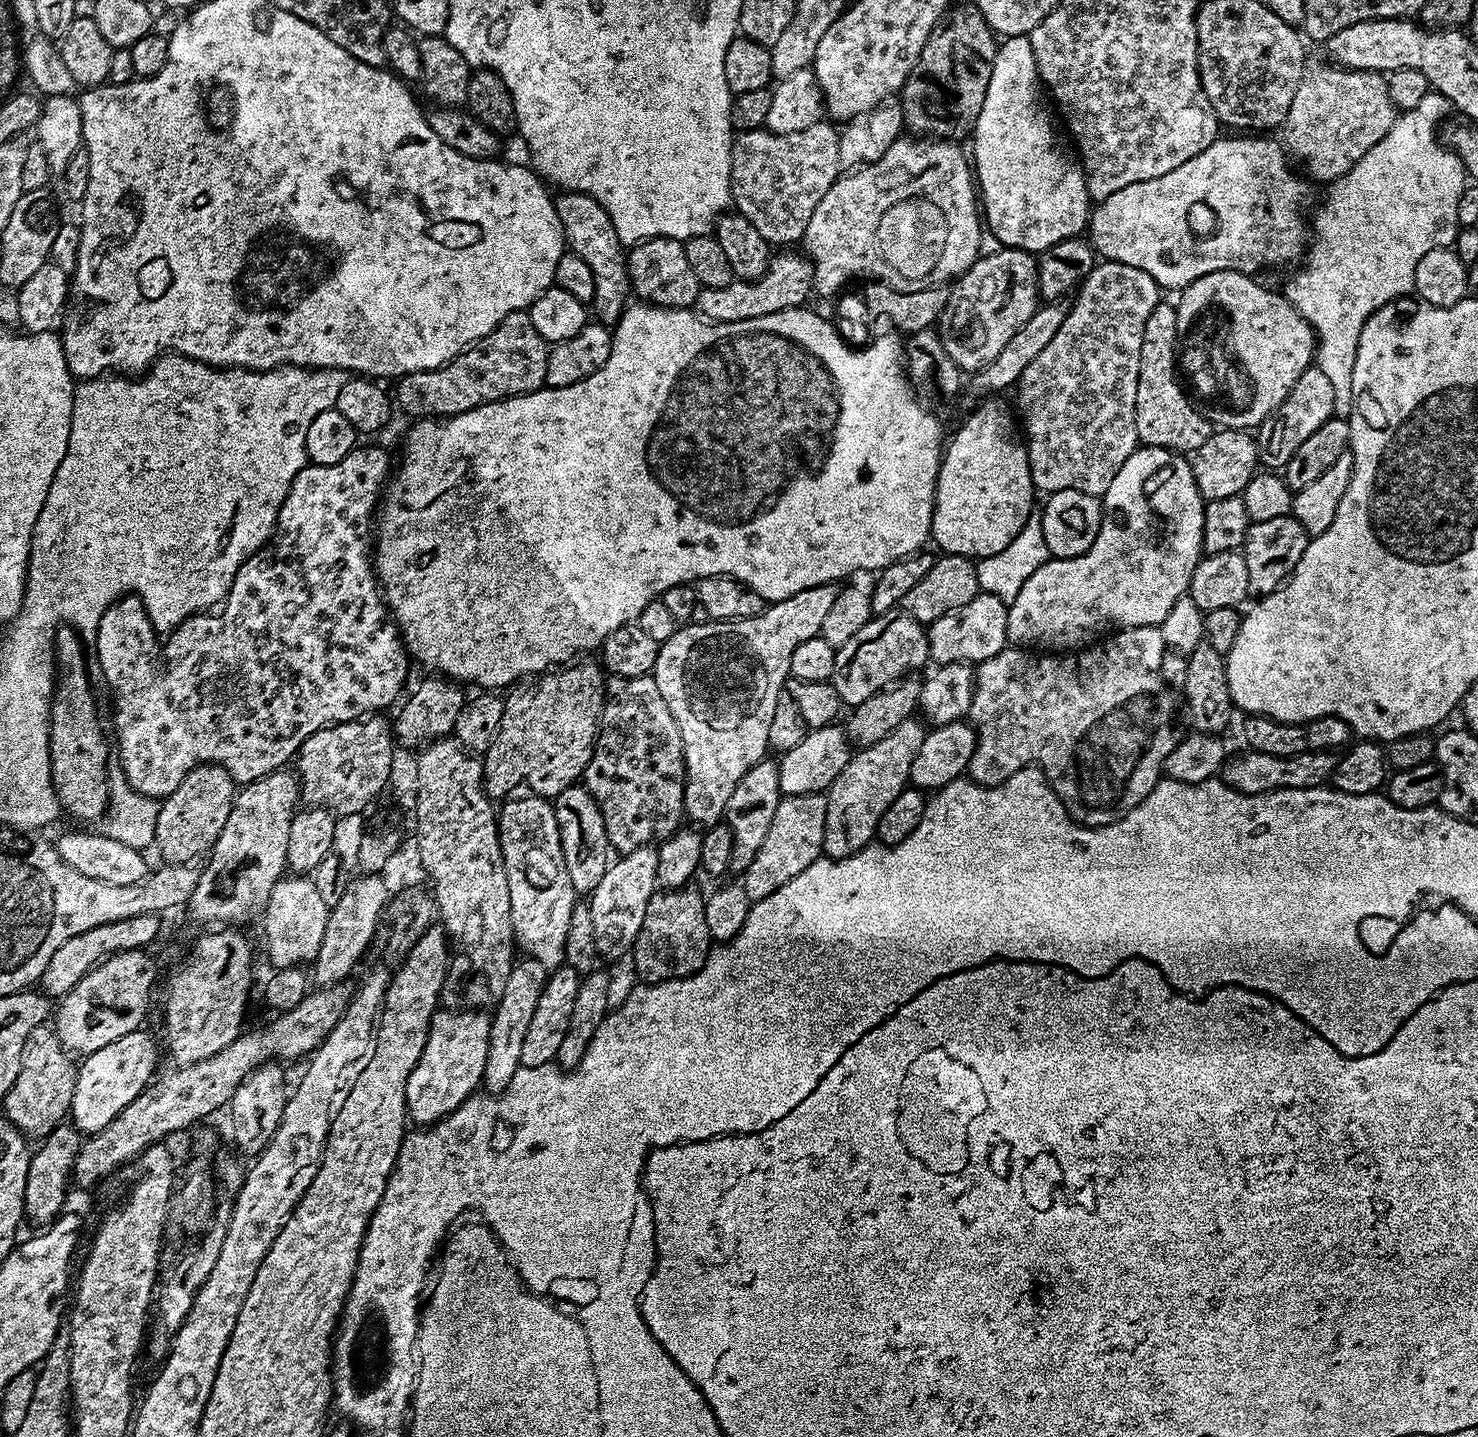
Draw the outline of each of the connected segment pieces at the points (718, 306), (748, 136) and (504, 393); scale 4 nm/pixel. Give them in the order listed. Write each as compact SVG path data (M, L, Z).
M773 255L759 280L733 279L732 283L721 288L701 288L694 305L696 315L714 324L729 324L801 307L804 299L813 295L814 289L811 263L803 255L800 256Z
M821 122L798 134L774 134L767 130L741 132L732 142L732 204L748 219L769 245L803 241L806 222L826 190L840 179L840 137L837 129Z
M527 310L511 312L498 322L490 334L486 334L481 340L471 344L469 348L457 354L454 359L442 365L441 368L431 368L421 372L408 372L395 381L396 392L394 400L406 415L411 418L443 418L457 416L459 412L465 412L471 408L477 408L479 404L489 404L495 400L509 400L511 396L525 396L527 392L537 392L545 387L546 358L548 357L548 341L534 330L534 322L530 322L530 314Z

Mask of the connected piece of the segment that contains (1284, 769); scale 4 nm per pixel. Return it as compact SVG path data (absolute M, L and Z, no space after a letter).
M1307 750L1298 754L1295 759L1272 757L1270 754L1242 751L1241 756L1229 755L1220 767L1219 779L1235 792L1247 796L1263 792L1277 792L1280 788L1322 788L1331 781L1334 770L1340 764L1341 757L1334 752L1317 752Z

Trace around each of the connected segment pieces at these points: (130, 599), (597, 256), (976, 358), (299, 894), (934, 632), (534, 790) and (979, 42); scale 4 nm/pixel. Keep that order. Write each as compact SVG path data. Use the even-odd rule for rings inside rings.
M368 448L363 450L357 450L351 452L346 458L342 458L342 462L338 462L334 466L318 466L314 463L309 463L302 469L297 476L292 479L292 485L290 490L286 494L286 498L282 502L280 507L280 513L276 519L276 533L272 539L268 541L264 547L253 554L249 560L245 560L244 565L236 571L235 576L232 577L232 585L228 591L227 596L222 601L222 607L215 614L197 614L188 617L184 623L179 624L177 628L172 629L168 640L164 644L164 668L160 665L160 640L155 626L150 622L148 617L148 611L144 609L144 604L140 600L137 600L135 595L129 594L116 601L115 604L111 604L108 609L102 614L102 618L98 622L96 631L94 633L94 639L96 639L96 660L100 663L100 672L104 675L104 680L108 683L110 691L116 695L116 740L120 743L120 768L124 771L123 779L126 781L128 787L134 789L135 792L139 792L142 796L151 796L153 798L163 798L169 796L174 790L178 790L178 786L182 786L182 782L186 778L186 774L190 774L194 769L201 766L216 765L225 768L233 778L233 781L237 785L243 786L246 784L253 784L255 780L260 780L263 776L269 776L272 772L279 772L285 767L284 764L293 759L299 753L300 747L304 745L304 740L310 738L310 734L314 734L318 730L328 728L332 724L345 724L351 720L359 720L367 717L369 714L376 714L379 708L388 708L392 703L397 703L396 695L404 688L404 679L408 676L408 664L410 665L409 657L406 655L406 649L402 643L402 636L399 629L393 624L384 624L380 620L380 624L364 624L364 638L374 638L374 636L380 636L380 649L371 656L368 652L359 652L355 647L348 647L348 664L346 662L340 662L338 664L338 656L336 656L336 662L326 658L326 656L320 656L316 660L316 638L314 634L310 632L312 628L312 618L314 614L306 614L306 620L308 620L308 626L306 626L306 636L302 640L302 626L300 626L300 620L298 616L296 618L290 618L288 622L288 628L280 630L280 614L298 614L300 610L300 604L304 602L298 602L298 586L302 582L302 588L304 588L304 580L308 582L326 582L326 568L332 568L334 570L334 562L348 562L348 566L340 564L338 566L338 572L342 574L348 574L352 576L352 572L356 572L358 576L366 578L366 562L374 562L373 557L370 555L370 529L373 527L374 513L378 508L378 501L382 496L382 489L385 487L386 481L390 476L390 464L388 468L388 456L380 448ZM292 642L292 648L294 646L300 646L304 650L292 650L292 664L276 664L276 662L284 662L284 660L278 660L278 658L284 658L288 656L288 646Z
M567 190L561 191L559 195L555 197L556 209L558 218L562 222L567 251L582 258L582 262L586 262L586 266L590 266L590 271L594 273L591 315L597 324L615 326L620 323L624 309L630 303L626 245L618 238L618 230L614 230L614 222L610 222L610 214L606 214L606 210L597 200L581 192Z
M1000 246L995 250L997 252L989 256L981 255L951 285L946 306L940 311L940 341L950 356L950 362L954 362L964 374L975 374L994 362L994 358L1002 354L1002 346L1014 338L1016 331L1038 307L1037 257L1023 248Z
M292 874L277 879L262 912L264 940L268 943L268 956L273 964L271 967L276 970L296 970L311 965L322 946L329 911L315 889L312 878L304 874Z
M981 592L966 606L958 606L950 614L942 614L933 624L927 625L928 654L937 665L982 663L986 658L994 658L1009 643L1008 604L988 592Z
M580 662L543 673L532 682L537 684L505 699L502 730L498 730L494 746L482 756L484 792L489 800L503 802L521 790L534 796L555 798L583 777L600 732L600 715L606 703L606 676L599 663L576 663Z
M972 2L953 3L936 23L898 96L905 129L913 137L964 142L967 136L969 139L975 133L978 114L982 114L982 102L986 102L986 90L990 86L998 47L997 41L992 39L992 27Z

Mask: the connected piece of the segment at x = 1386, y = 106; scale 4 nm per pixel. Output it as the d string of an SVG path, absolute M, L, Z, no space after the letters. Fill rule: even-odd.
M1312 63L1305 67L1294 102L1290 102L1290 114L1278 129L1285 153L1308 171L1309 181L1335 182L1345 176L1386 136L1398 115L1388 101L1388 81L1381 73L1327 67Z

